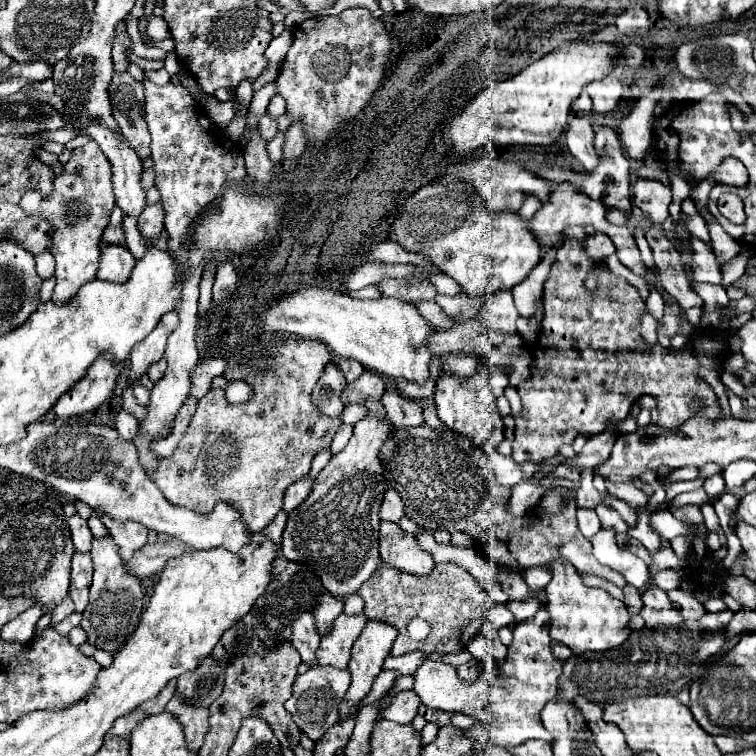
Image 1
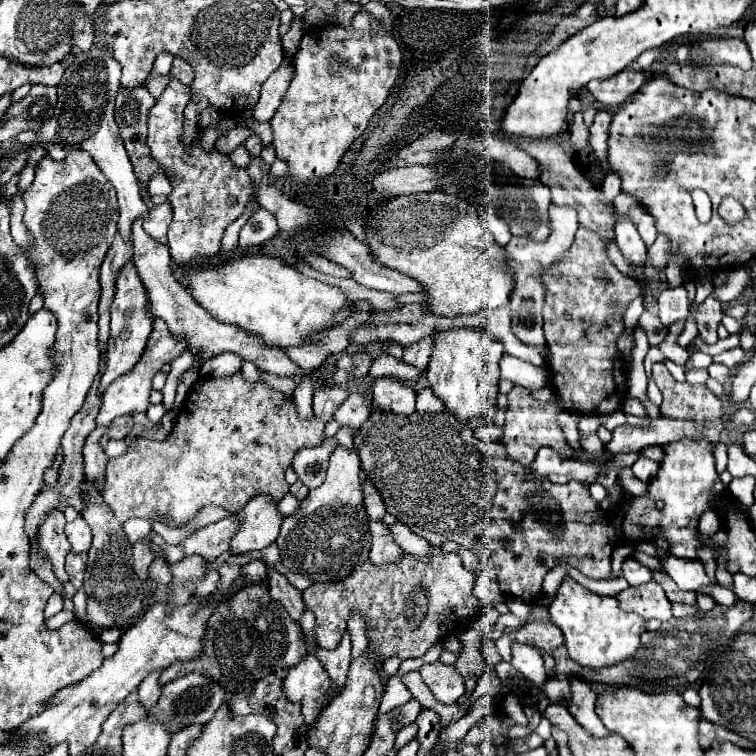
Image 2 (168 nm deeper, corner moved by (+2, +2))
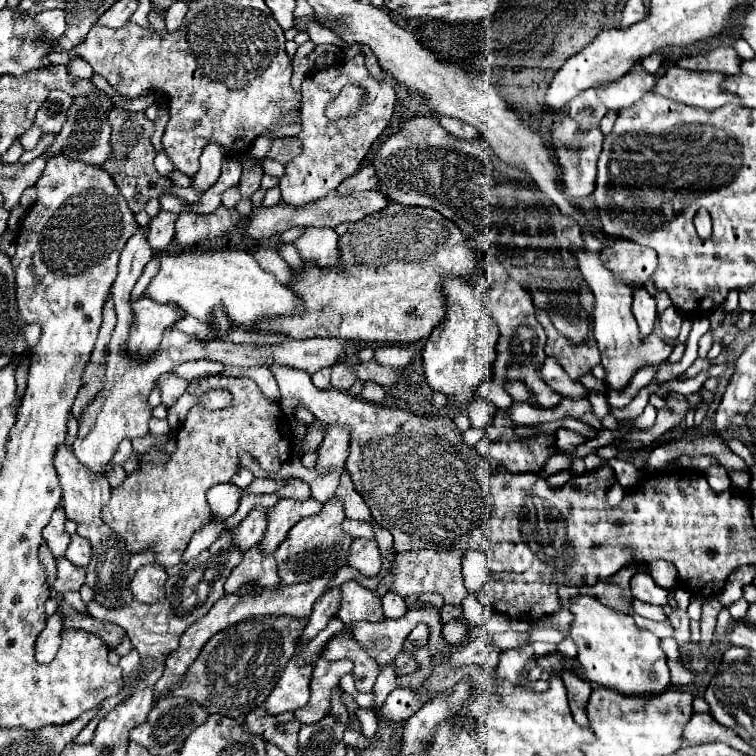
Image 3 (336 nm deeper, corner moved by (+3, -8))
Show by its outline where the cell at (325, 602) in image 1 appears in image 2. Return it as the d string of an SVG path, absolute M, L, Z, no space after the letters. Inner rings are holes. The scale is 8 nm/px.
M433 546L427 558L403 554L399 564L373 566L371 562L363 562L363 566L339 582L315 582L303 592L303 602L317 618L315 640L317 646L325 650L337 648L347 632L347 624L333 624L333 620L345 622L353 610L359 610L367 624L369 656L375 660L375 666L381 668L391 656L401 660L419 658L447 634L469 628L471 620L475 620L483 608L473 592L473 584L475 576L463 568L457 554L445 554L439 546ZM415 588L429 590L429 610L421 624L407 616Z

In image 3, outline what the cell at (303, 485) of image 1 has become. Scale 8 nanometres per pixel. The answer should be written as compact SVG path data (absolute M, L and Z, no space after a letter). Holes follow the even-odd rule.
M288 480L288 484L284 488L278 490L278 494L282 498L292 498L292 500L298 500L298 502L304 502L310 498L310 486L302 480Z

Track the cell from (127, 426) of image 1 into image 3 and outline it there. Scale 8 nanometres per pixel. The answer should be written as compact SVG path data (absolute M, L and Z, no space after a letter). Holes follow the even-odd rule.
M122 440L118 444L118 450L116 450L116 456L112 458L112 464L122 464L128 456L132 456L134 450L132 450L132 442L130 440Z

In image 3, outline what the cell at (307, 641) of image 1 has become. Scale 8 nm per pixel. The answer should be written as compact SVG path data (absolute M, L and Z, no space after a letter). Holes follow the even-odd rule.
M254 544L248 552L244 552L242 564L238 564L234 572L228 576L224 590L238 592L244 584L256 584L266 588L280 586L280 576L276 572L274 556L262 556L262 552L258 550L258 544Z

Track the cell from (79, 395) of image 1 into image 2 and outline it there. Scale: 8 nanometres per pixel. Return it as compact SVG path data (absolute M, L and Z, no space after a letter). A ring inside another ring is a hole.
M129 260L125 264L125 270L121 270L121 274L117 278L117 294L111 304L111 336L109 336L109 348L107 348L107 366L105 366L105 374L101 378L101 386L99 386L101 392L115 378L125 374L141 358L145 344L149 340L149 334L153 330L153 318L155 316L149 310L147 290L143 286L143 282L139 280L133 262Z

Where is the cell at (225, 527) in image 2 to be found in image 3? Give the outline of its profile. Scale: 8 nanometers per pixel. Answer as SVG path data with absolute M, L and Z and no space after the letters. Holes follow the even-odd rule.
M254 508L238 526L230 528L232 544L236 544L240 552L246 552L262 538L264 528L266 528L266 510Z

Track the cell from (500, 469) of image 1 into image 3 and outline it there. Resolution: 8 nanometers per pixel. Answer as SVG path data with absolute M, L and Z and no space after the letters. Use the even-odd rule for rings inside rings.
M560 427L555 435L559 454L564 456L572 455L575 448L587 440L586 437L567 427Z

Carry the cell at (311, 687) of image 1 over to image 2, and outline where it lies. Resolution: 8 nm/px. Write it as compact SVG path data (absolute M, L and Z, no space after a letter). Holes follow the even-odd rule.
M305 654L299 664L287 668L283 692L291 702L301 704L301 714L307 726L313 722L313 718L317 718L317 710L321 710L321 706L333 698L331 678L325 674L325 668L313 654Z

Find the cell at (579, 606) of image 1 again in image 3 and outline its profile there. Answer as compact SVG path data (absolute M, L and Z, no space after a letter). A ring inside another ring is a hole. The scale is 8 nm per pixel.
M576 596L570 598L570 612L574 614L570 636L578 646L578 662L584 668L584 676L598 686L622 692L622 694L662 694L670 686L670 672L666 666L666 654L658 646L658 638L644 628L638 628L634 618L622 612L616 612L604 604L600 604L594 596Z

